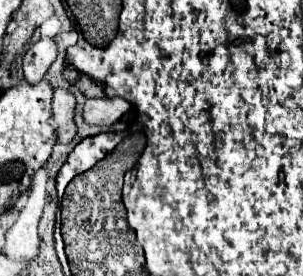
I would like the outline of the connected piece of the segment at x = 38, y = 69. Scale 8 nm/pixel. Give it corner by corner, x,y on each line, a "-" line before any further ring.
40,39
34,45
30,45
30,49
24,55
24,65
22,65
24,79
30,85
40,83
48,67
54,63
56,55
58,55
58,49
56,49
54,39

